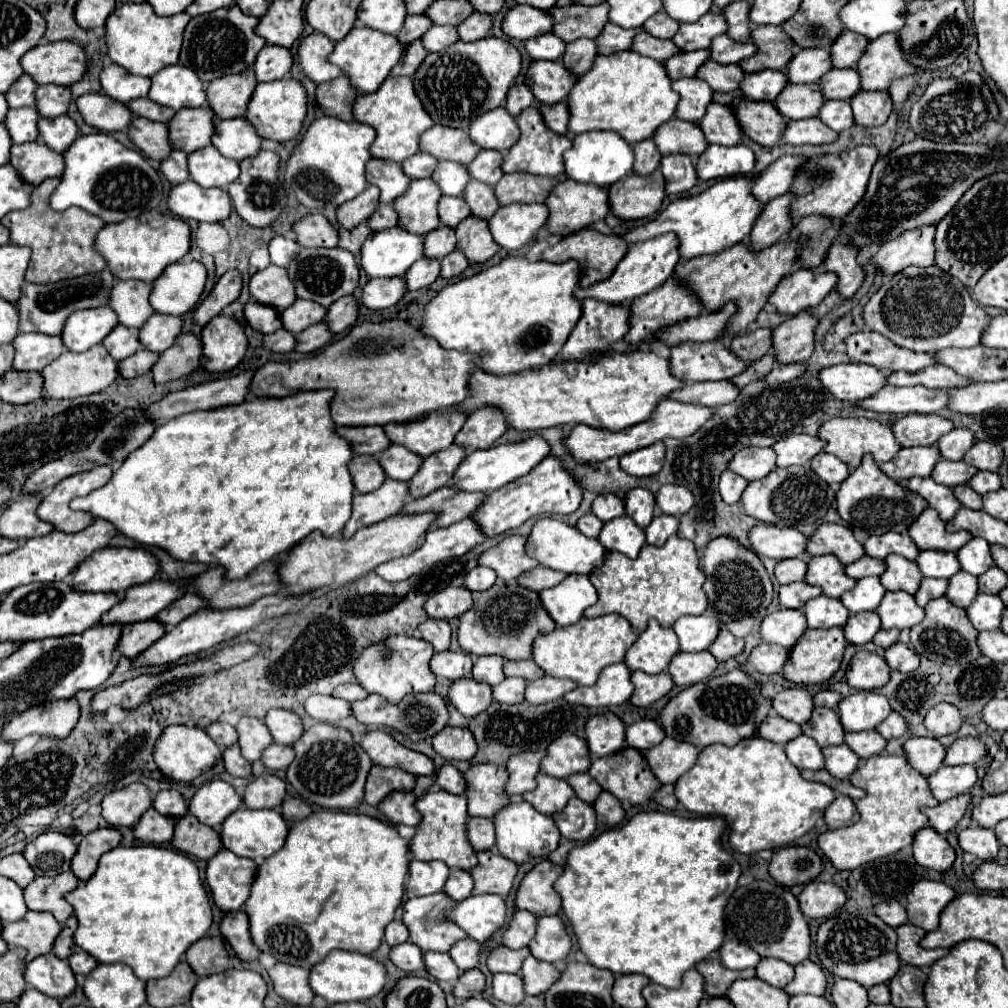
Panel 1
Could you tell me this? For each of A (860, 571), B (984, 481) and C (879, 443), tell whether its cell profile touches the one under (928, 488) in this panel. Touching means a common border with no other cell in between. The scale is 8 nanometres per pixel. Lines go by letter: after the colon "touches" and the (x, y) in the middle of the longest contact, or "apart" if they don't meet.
A: apart
B: apart
C: apart

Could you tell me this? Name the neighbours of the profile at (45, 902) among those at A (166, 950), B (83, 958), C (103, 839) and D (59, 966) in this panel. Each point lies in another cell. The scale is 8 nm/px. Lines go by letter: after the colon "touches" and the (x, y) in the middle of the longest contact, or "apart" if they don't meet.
A: touches (68, 901)
B: apart
C: touches (75, 875)
D: apart

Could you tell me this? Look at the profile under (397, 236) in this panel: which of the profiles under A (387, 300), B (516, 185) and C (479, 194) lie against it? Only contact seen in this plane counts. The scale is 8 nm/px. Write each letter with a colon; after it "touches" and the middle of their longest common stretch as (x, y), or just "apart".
A: touches (387, 277)
B: apart
C: apart

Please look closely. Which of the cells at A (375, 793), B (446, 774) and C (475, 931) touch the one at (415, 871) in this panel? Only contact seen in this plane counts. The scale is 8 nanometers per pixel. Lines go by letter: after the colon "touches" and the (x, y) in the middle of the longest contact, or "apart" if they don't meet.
A: apart
B: apart
C: apart

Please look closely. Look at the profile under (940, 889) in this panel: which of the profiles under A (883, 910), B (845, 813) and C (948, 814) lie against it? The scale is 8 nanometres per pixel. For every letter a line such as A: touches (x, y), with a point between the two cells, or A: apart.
A: touches (906, 913)
B: apart
C: apart

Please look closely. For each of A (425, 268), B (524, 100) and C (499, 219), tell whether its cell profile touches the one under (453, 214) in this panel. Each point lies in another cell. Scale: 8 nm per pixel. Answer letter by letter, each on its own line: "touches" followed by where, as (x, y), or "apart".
A: apart
B: apart
C: apart

